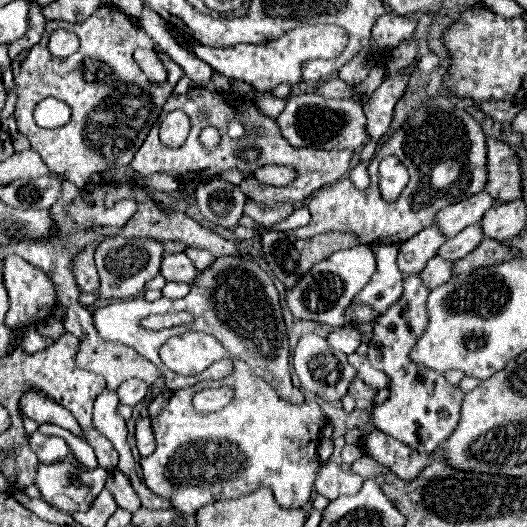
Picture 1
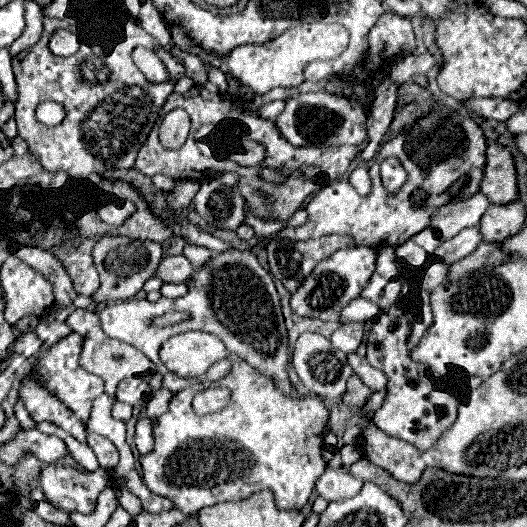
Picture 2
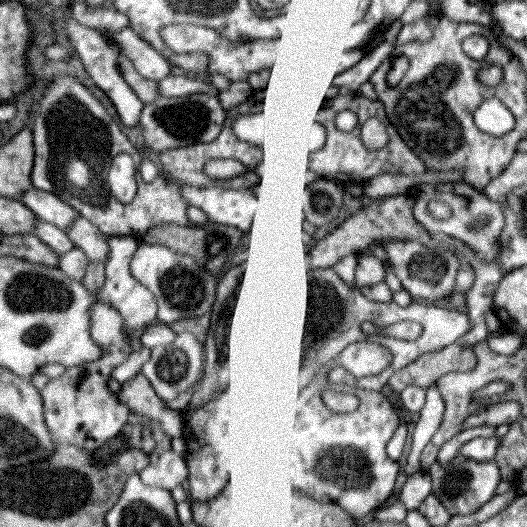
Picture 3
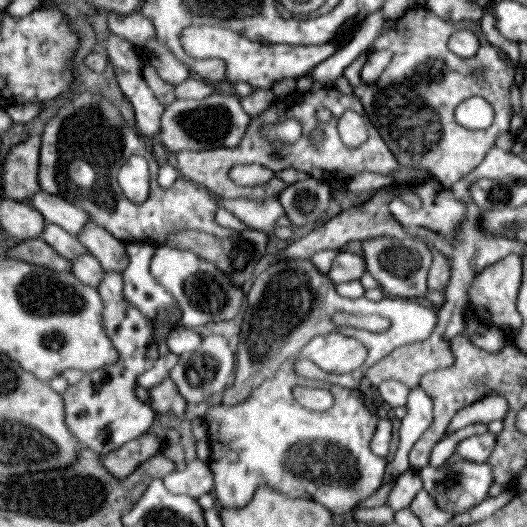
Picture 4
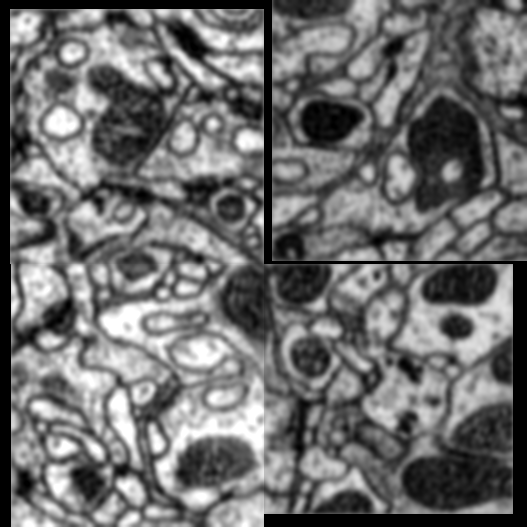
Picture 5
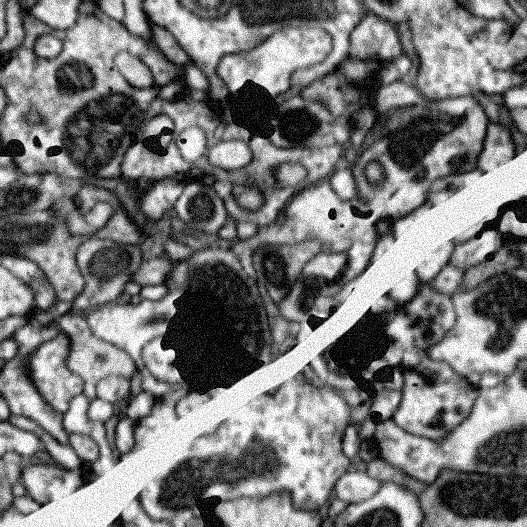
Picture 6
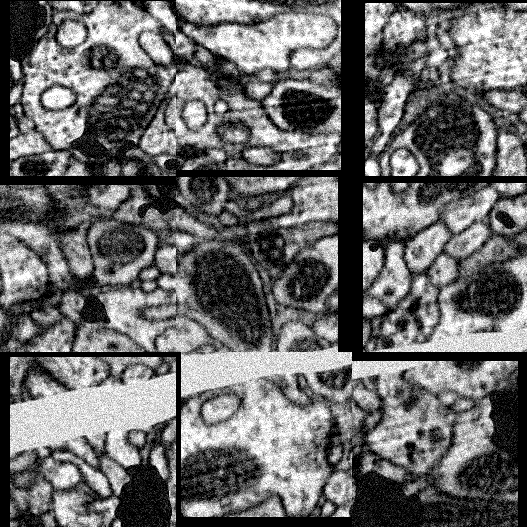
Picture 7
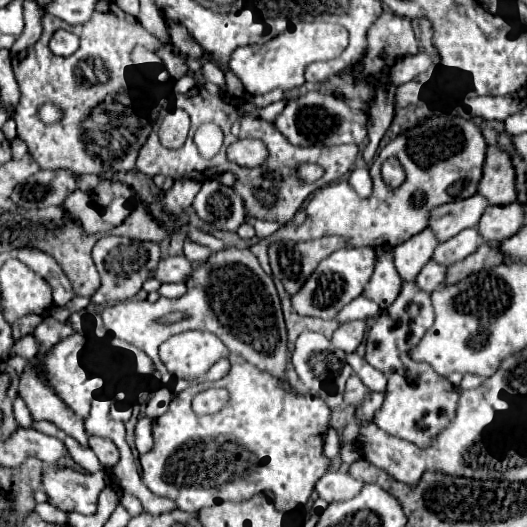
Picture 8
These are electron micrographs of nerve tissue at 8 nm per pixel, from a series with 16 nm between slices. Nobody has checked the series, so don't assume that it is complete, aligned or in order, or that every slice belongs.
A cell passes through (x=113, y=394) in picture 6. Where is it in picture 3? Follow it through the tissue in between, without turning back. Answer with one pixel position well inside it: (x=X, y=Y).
(x=414, y=399)

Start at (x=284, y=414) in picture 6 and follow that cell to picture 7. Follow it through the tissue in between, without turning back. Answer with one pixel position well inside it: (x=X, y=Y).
(x=267, y=449)

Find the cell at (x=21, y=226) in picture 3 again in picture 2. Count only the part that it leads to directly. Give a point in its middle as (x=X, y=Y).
(x=502, y=221)

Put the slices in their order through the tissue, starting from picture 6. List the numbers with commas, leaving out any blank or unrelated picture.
6, 8, 2, 7, 1, 4, 5, 3

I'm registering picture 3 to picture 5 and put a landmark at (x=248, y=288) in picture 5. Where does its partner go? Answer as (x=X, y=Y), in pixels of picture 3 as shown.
(x=318, y=295)

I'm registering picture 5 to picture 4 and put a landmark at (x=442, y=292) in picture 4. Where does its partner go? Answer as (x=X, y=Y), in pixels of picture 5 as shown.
(x=95, y=291)

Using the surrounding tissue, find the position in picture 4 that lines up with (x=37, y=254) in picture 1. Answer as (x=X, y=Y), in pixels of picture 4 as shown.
(x=489, y=254)

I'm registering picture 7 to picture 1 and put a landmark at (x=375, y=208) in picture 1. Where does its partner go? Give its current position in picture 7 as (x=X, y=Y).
(x=383, y=203)

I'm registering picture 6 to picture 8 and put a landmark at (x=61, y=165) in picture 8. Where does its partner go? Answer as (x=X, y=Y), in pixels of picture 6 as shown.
(x=46, y=170)

